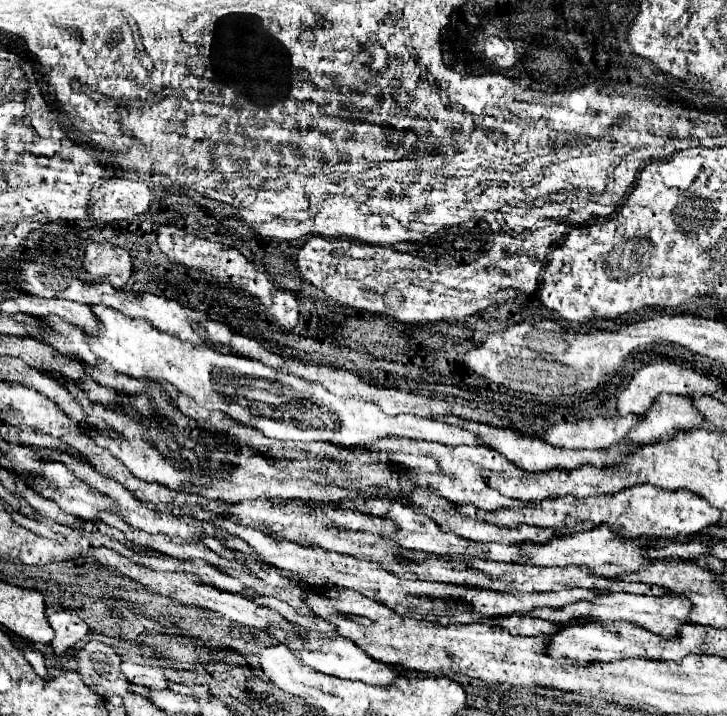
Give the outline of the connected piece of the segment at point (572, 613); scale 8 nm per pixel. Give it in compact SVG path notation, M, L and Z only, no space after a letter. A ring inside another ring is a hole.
M609 594L603 598L597 598L593 602L577 602L577 604L567 604L561 608L537 608L533 612L529 612L529 616L537 616L537 618L545 618L551 622L569 622L571 618L579 618L579 616L587 616L587 618L595 618L595 620L627 620L627 622L635 622L639 626L645 626L653 632L659 632L663 636L669 638L677 638L679 636L679 628L689 624L689 612L691 612L691 602L685 596L639 596L639 594Z

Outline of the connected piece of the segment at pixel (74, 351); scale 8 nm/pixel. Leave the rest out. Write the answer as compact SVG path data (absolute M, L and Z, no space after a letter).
M45 316L43 320L49 320L49 326L55 330L53 336L39 336L39 340L51 344L53 348L57 348L61 354L71 356L71 358L79 358L81 362L95 366L97 364L97 356L93 354L91 346L89 346L89 336L85 336L85 332L65 320L61 320L59 316Z

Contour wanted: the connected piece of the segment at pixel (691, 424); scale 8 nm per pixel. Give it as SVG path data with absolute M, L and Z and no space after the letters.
M661 396L661 400L641 416L641 424L633 428L631 440L641 444L671 440L677 432L703 428L705 422L705 416L695 408L693 400L685 396Z

